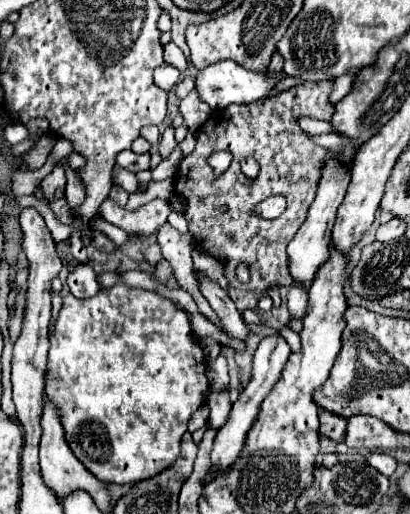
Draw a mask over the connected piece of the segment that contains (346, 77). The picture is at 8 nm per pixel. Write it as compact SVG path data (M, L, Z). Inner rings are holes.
M344 73L342 77L336 79L336 85L334 85L334 89L332 89L332 97L330 97L334 103L338 103L338 101L350 91L350 87L352 87L352 77L354 77L352 73Z

